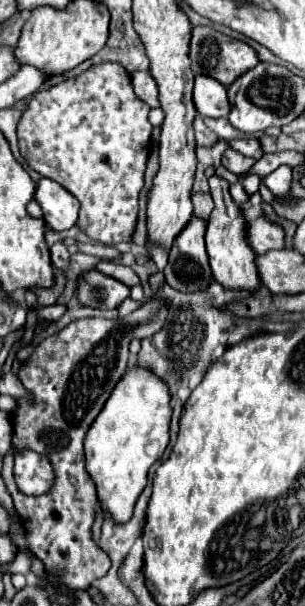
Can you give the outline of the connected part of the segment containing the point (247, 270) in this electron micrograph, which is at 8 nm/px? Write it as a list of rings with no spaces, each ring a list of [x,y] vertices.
[[[213,175],[209,177],[209,187],[211,187],[211,197],[215,201],[215,209],[207,221],[207,255],[209,255],[209,265],[213,271],[213,277],[227,289],[249,289],[255,291],[259,287],[259,273],[255,265],[255,251],[247,243],[247,219],[241,211],[241,207],[233,201],[229,193],[229,183]]]

